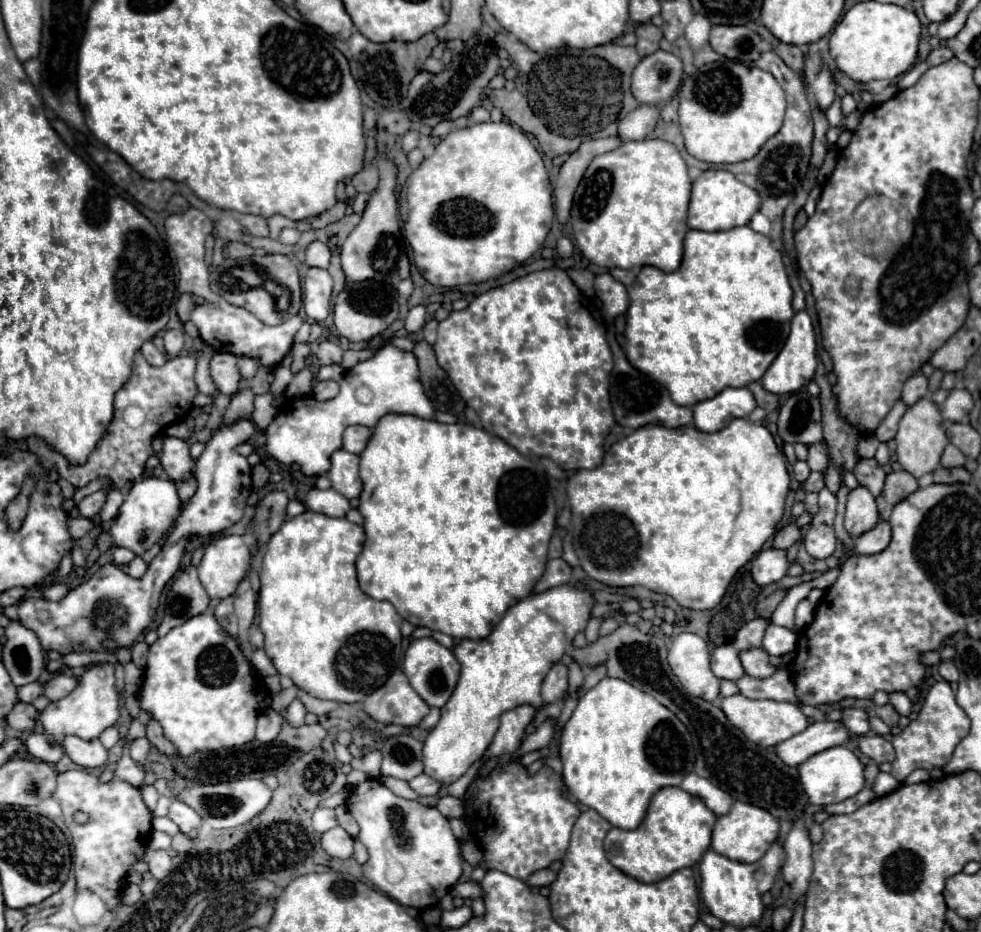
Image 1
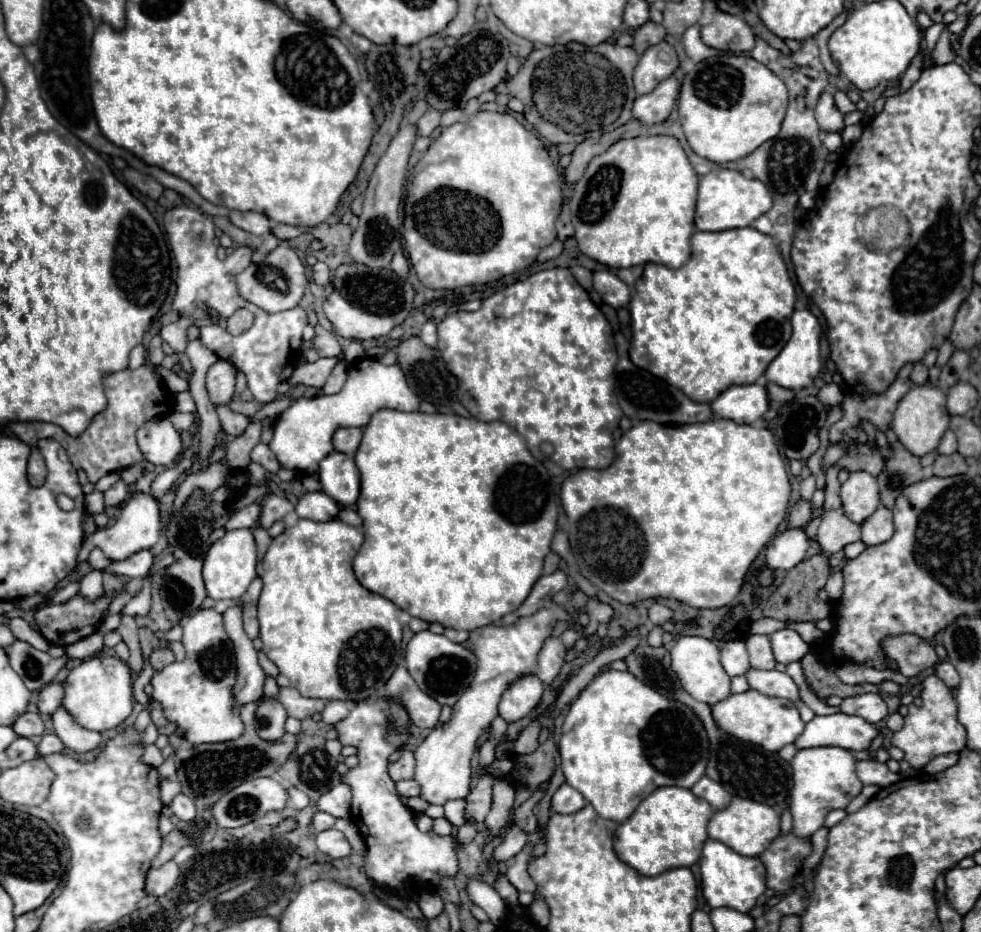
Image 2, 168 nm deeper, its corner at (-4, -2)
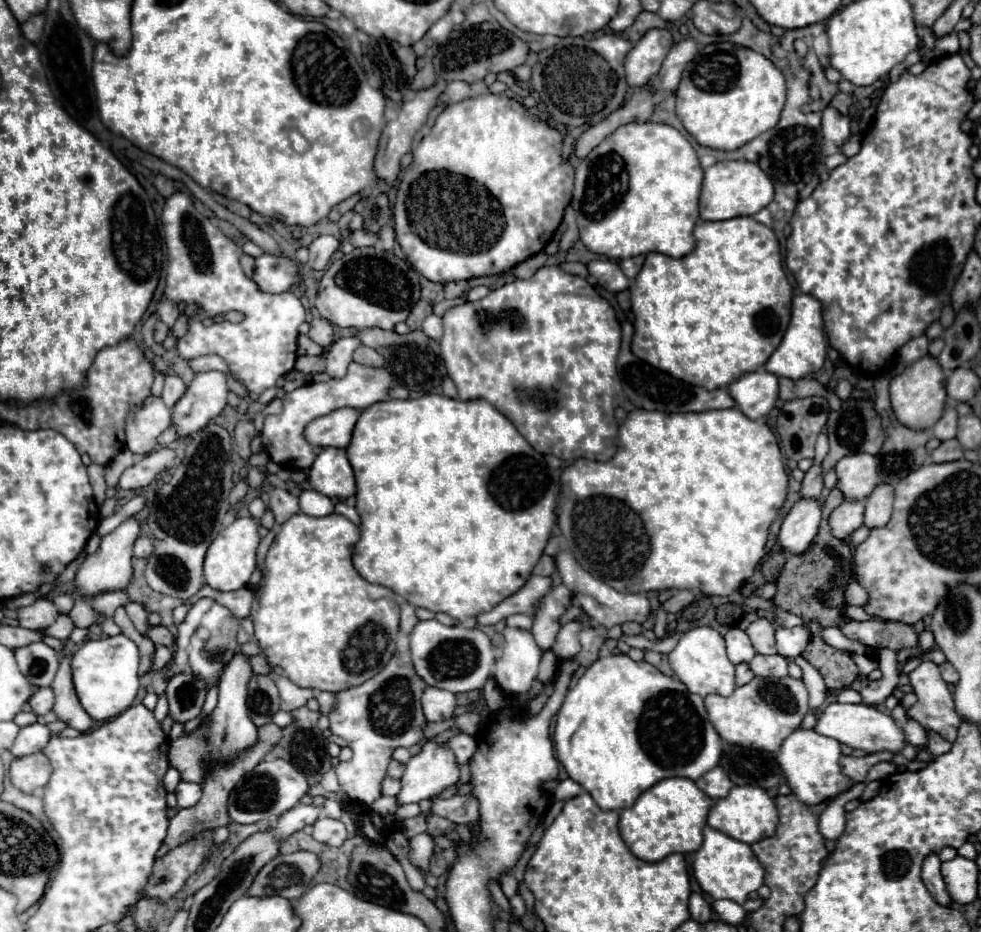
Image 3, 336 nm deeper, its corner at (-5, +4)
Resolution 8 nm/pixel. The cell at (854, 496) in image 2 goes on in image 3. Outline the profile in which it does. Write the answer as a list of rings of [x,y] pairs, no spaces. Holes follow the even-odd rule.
[[[853,454],[849,458],[841,458],[835,472],[839,478],[837,488],[843,492],[845,500],[863,502],[879,484],[877,460],[871,454]]]

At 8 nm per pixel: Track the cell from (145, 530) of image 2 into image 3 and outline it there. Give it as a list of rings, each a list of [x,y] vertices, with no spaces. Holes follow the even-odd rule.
[[[129,516],[113,532],[109,532],[109,534],[105,534],[101,538],[101,546],[99,546],[99,550],[95,554],[85,556],[81,568],[75,574],[75,590],[73,590],[75,606],[69,612],[69,616],[71,616],[71,620],[73,620],[75,626],[89,628],[95,622],[95,610],[87,602],[83,602],[85,596],[95,596],[95,594],[101,594],[101,592],[127,588],[127,584],[131,580],[131,574],[133,574],[133,568],[131,568],[133,544],[135,544],[135,540],[139,536],[141,536],[141,522],[135,516]]]

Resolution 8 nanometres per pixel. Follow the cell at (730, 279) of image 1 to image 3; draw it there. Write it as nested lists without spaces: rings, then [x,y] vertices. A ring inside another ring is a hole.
[[[749,216],[721,222],[699,222],[695,226],[695,240],[695,250],[683,258],[669,258],[657,252],[647,254],[630,289],[631,308],[635,314],[631,350],[643,362],[665,370],[677,380],[717,390],[727,388],[747,372],[763,368],[789,326],[793,288],[783,270],[781,250],[773,230]]]

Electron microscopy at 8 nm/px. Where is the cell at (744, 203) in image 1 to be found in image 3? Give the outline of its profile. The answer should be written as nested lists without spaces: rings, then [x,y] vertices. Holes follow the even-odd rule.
[[[717,162],[705,170],[703,188],[699,196],[701,220],[729,220],[737,216],[753,216],[773,200],[773,184],[769,176],[753,162]]]

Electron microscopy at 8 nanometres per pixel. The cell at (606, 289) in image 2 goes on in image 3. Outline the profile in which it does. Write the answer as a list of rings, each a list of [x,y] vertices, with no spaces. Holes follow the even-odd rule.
[[[593,260],[593,262],[587,264],[587,268],[589,268],[589,274],[597,278],[599,286],[603,286],[605,290],[609,290],[613,294],[629,288],[629,280],[627,280],[627,276],[623,274],[623,270],[619,268],[617,262]]]

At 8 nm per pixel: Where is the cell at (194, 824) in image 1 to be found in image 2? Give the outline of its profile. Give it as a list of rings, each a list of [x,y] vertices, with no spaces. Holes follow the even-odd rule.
[[[178,794],[178,796],[172,800],[170,808],[172,808],[172,812],[174,812],[180,820],[192,820],[192,818],[196,816],[196,806],[194,806],[192,800],[190,800],[188,796],[184,796],[184,794]]]

